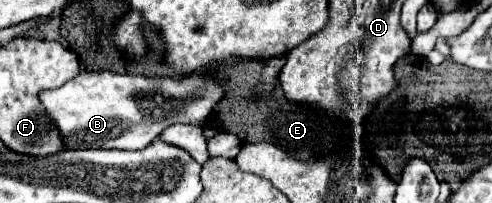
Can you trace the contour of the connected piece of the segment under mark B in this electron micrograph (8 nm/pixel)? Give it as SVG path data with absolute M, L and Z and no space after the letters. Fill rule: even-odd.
M221 70L193 72L181 78L81 72L61 88L41 92L39 100L59 126L67 148L139 150L151 144L171 124L201 126L225 94L223 80L225 74Z

